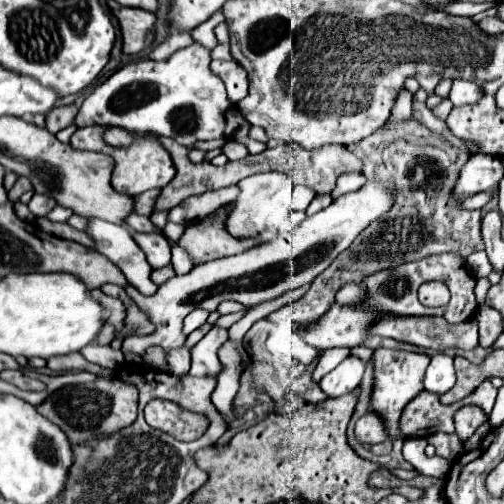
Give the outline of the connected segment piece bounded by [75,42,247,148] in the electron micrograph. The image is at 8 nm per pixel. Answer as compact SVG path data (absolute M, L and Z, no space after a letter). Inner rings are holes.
M193 42L187 48L173 52L167 60L139 60L123 66L103 84L99 84L79 108L75 118L77 128L107 124L135 132L155 132L169 136L181 146L193 148L195 142L215 138L235 138L247 126L235 104L229 102L225 86L209 68L211 50Z

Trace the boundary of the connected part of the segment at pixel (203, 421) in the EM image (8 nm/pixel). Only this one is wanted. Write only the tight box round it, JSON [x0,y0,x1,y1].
[145,398,207,442]

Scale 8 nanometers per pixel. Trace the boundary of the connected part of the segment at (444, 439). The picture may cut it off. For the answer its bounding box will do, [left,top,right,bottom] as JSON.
[427,432,465,462]

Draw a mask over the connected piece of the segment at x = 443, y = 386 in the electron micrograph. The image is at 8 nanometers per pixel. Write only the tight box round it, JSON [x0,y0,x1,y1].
[423,354,455,394]

